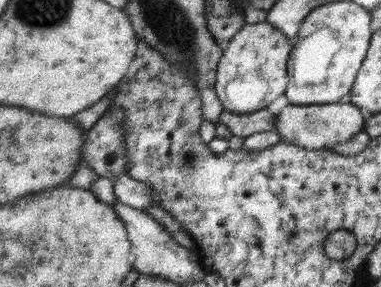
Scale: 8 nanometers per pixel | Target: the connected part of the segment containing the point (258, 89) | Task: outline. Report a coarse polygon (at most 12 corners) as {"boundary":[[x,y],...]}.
{"boundary":[[268,22],[228,40],[215,71],[223,110],[284,94],[290,47]]}

